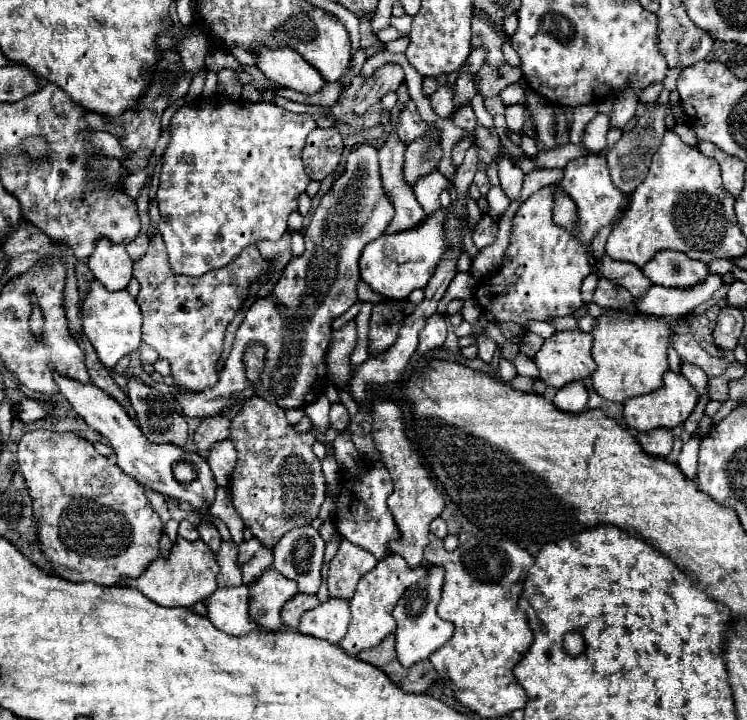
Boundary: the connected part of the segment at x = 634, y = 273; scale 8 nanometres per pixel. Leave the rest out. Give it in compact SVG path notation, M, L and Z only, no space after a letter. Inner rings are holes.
M606 253L602 255L602 259L596 261L596 271L610 283L618 283L620 287L628 289L634 297L642 295L642 291L646 291L652 285L652 281L648 281L636 265L614 261Z

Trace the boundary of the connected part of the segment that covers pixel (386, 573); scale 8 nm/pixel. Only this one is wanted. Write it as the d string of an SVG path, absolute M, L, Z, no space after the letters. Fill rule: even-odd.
M388 555L386 559L382 559L368 575L364 575L364 579L360 579L354 597L350 599L352 621L350 621L350 629L348 629L346 637L340 641L340 647L344 647L344 651L350 655L358 655L364 649L376 647L388 633L394 633L396 621L392 617L392 609L396 607L396 603L398 603L400 595L406 591L406 587L420 581L424 577L424 573L428 573L424 567L410 569L404 563L404 557L400 557L400 555Z

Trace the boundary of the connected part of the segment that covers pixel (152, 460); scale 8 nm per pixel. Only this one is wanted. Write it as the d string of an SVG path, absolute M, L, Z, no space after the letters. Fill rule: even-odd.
M56 375L56 383L60 387L60 393L74 407L74 411L94 431L98 431L100 435L104 435L110 441L110 445L116 453L116 463L122 467L122 471L126 475L136 479L146 489L154 489L154 491L168 495L172 499L178 499L178 501L188 501L198 511L206 511L212 505L214 493L216 493L216 483L214 483L208 463L204 463L200 459L200 455L196 455L194 451L180 451L180 447L148 443L148 439L144 439L144 433L140 431L140 427L128 417L126 409L116 399L112 399L110 395L100 391L96 385L92 385L92 383L82 385L82 383L76 383L74 379L62 379L60 375ZM176 463L188 463L196 471L196 477L192 481L176 481L174 471L172 471L172 467Z

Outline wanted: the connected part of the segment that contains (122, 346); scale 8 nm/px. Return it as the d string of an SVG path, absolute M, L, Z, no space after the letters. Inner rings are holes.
M92 281L90 285L90 293L82 305L82 325L84 325L84 333L88 335L90 343L94 345L100 361L106 367L114 367L124 355L136 351L140 347L140 327L142 327L142 313L140 307L136 303L134 297L130 297L130 293L124 291L108 291L102 283Z

